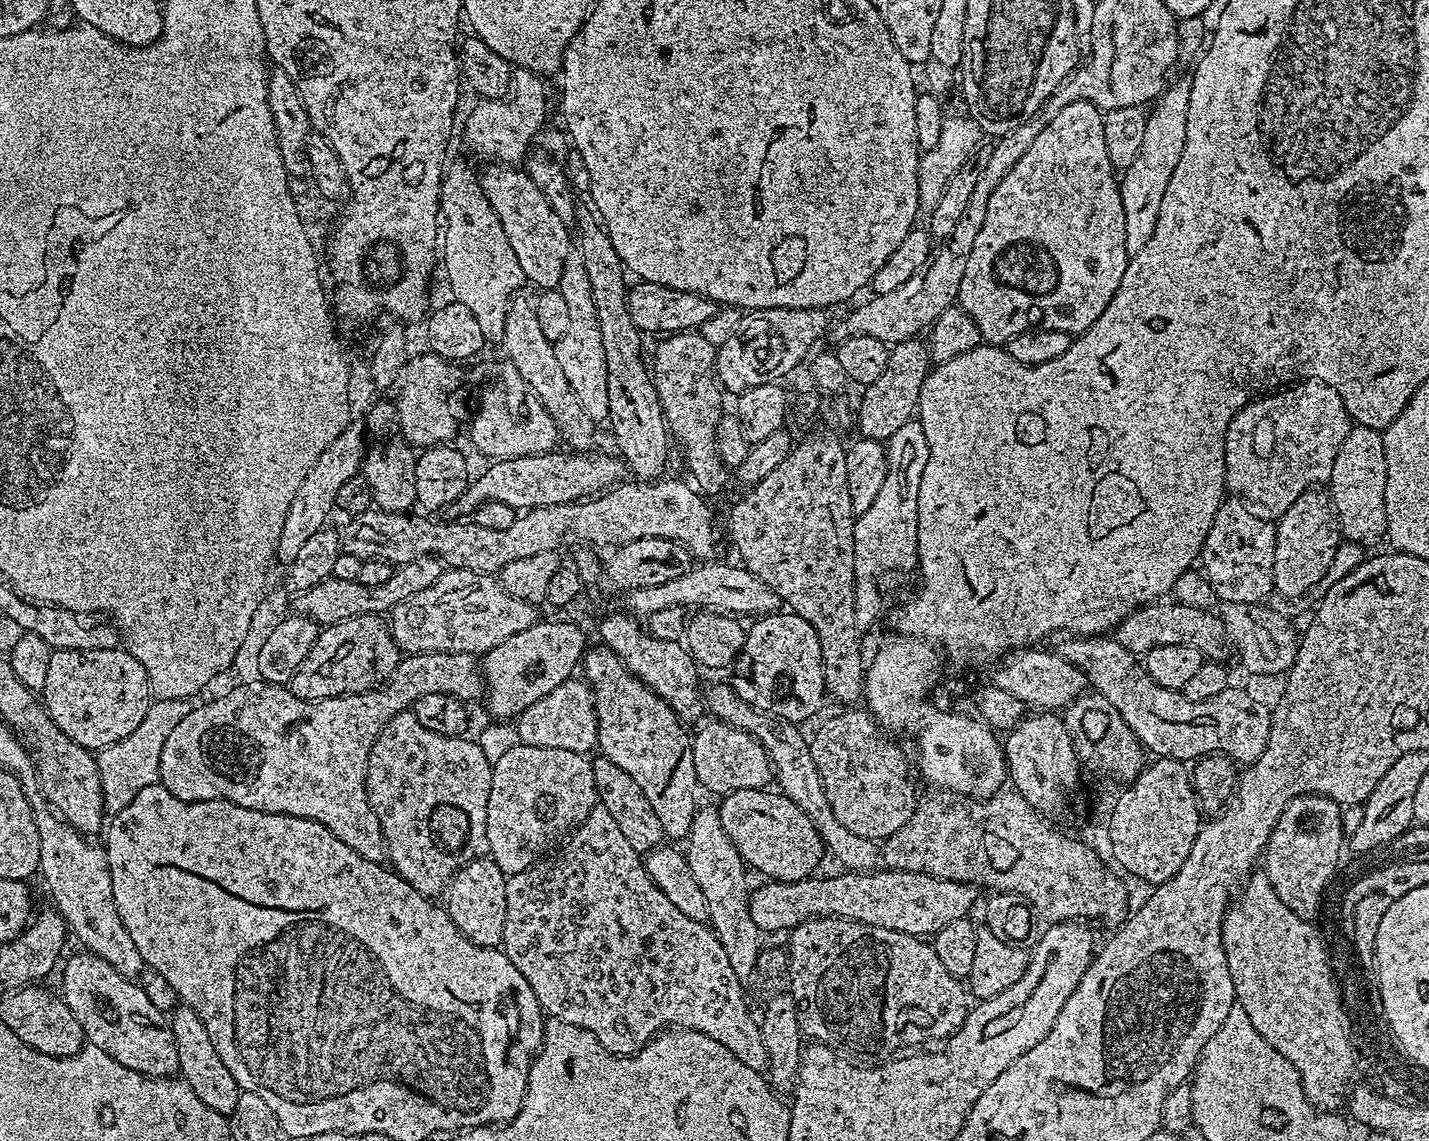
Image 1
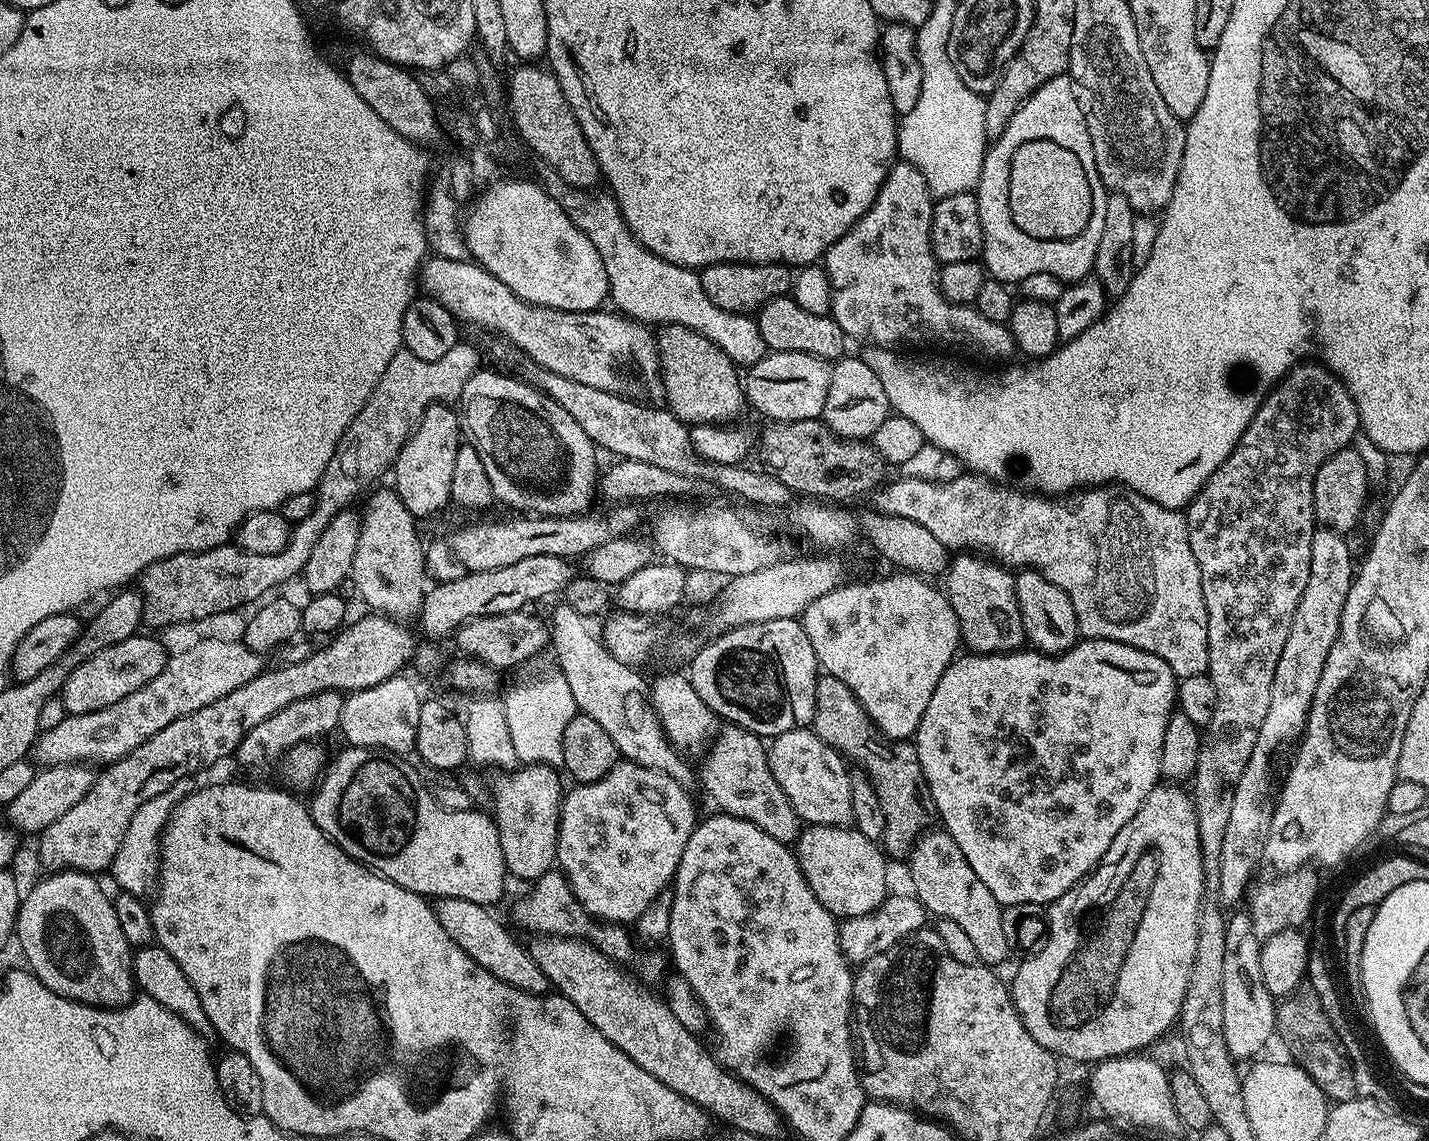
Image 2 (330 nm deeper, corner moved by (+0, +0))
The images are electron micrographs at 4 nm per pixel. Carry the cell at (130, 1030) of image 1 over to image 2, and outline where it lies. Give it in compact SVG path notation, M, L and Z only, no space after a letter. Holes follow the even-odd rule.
M65 870L62 872L54 872L45 875L45 880L40 880L32 889L27 889L26 895L20 902L20 913L18 914L18 922L16 923L15 939L20 940L20 948L24 951L24 960L33 976L38 977L41 982L50 990L54 990L54 994L65 996L71 1000L77 1000L79 1004L93 1004L95 1008L121 1008L124 1004L129 1004L137 995L136 976L132 973L132 958L134 950L126 942L126 934L122 934L122 926L118 926L118 918L114 914L114 906L112 905L113 897L107 896L100 889L100 884L95 875L86 872L74 872Z

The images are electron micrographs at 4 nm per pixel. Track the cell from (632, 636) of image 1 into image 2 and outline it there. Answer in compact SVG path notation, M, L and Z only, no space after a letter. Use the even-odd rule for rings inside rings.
M725 723L717 731L702 763L704 765L698 768L698 780L704 783L709 798L720 807L717 809L723 815L754 822L754 826L766 830L770 838L778 838L778 842L789 846L795 845L802 831L802 821L770 770L768 749L761 737L749 728Z

